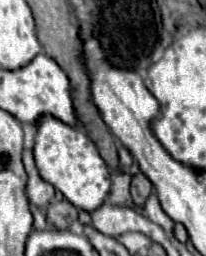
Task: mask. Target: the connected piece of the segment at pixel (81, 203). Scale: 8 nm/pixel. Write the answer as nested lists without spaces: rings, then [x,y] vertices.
[[[41,115],[37,123],[33,153],[39,175],[55,189],[59,189],[77,209],[91,213],[107,199],[111,187],[109,167],[101,159],[95,143],[87,139],[85,131],[79,125],[67,125],[53,115]]]

